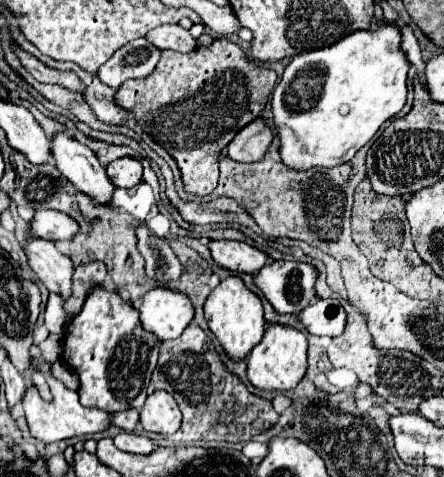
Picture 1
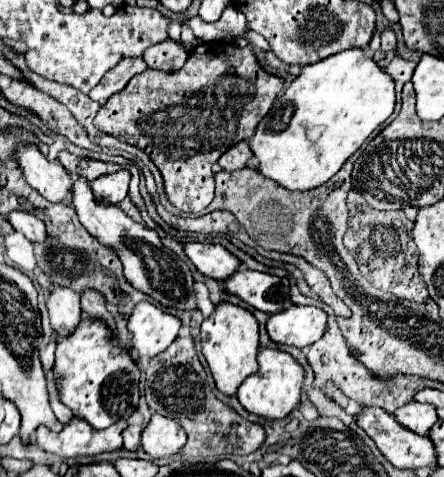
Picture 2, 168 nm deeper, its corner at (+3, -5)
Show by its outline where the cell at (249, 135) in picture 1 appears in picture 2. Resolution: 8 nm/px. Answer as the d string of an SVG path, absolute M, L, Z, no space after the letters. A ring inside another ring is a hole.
M242 140L240 144L236 144L236 146L232 146L228 152L224 152L224 156L218 160L218 166L220 166L222 170L234 172L234 170L244 168L244 166L250 162L252 156L254 156L254 154L252 154L252 150L250 150L248 140Z

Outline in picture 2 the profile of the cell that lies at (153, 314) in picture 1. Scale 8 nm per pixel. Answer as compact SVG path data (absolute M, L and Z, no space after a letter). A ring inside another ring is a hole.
M138 302L128 322L128 330L134 334L134 348L140 356L156 356L168 348L180 330L182 322L152 302Z

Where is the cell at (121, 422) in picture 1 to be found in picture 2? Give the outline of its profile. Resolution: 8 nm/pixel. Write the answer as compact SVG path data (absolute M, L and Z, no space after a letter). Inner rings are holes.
M128 426L122 436L124 436L124 448L128 450L136 450L140 446L140 432L142 428L140 426Z

